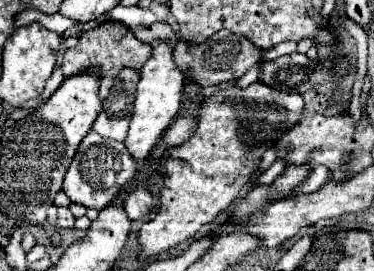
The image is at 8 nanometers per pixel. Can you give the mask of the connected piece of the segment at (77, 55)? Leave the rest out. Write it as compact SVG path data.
M108 20L88 32L84 32L78 40L78 44L74 48L68 48L64 52L64 60L62 60L62 72L64 78L72 78L80 72L86 70L96 70L100 74L100 88L104 92L108 92L108 88L112 86L112 80L118 76L120 68L124 66L134 66L134 68L142 68L144 62L150 58L152 54L152 46L150 44L142 44L137 38L134 38L132 30L116 20Z

